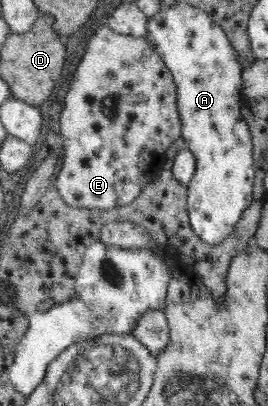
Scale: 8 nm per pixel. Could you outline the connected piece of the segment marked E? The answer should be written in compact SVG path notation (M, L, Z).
M107 24L96 29L82 60L78 74L72 76L59 119L64 157L54 186L62 200L71 207L83 210L123 207L136 200L144 187L156 179L166 149L181 136L176 110L177 89L170 69L145 38L120 34Z

